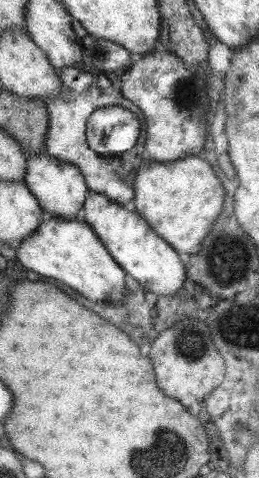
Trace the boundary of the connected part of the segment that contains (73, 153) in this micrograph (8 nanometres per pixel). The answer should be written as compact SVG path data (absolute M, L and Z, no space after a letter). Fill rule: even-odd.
M71 66L69 69L59 68L57 78L61 81L61 92L57 96L45 98L45 101L43 101L48 110L48 132L47 138L45 138L46 153L62 162L69 162L69 164L79 167L89 192L100 193L100 195L105 195L112 202L130 207L135 196L133 182L135 181L137 170L144 163L143 159L146 159L146 133L143 130L146 126L143 114L136 105L133 105L132 101L129 101L128 98L119 93L115 79L111 75L99 72L87 73L84 67L75 69L75 66ZM109 105L119 105L133 113L141 127L135 145L129 151L115 155L113 158L91 151L85 141L87 117L93 110Z

